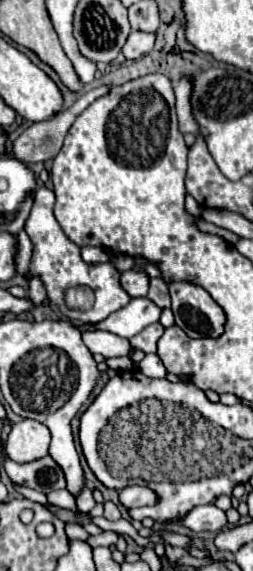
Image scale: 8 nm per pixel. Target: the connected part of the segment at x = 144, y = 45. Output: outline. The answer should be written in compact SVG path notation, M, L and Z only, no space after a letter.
M132 31L126 45L122 47L122 55L128 61L136 61L142 55L146 55L154 47L154 35L152 33L142 33L142 31Z

